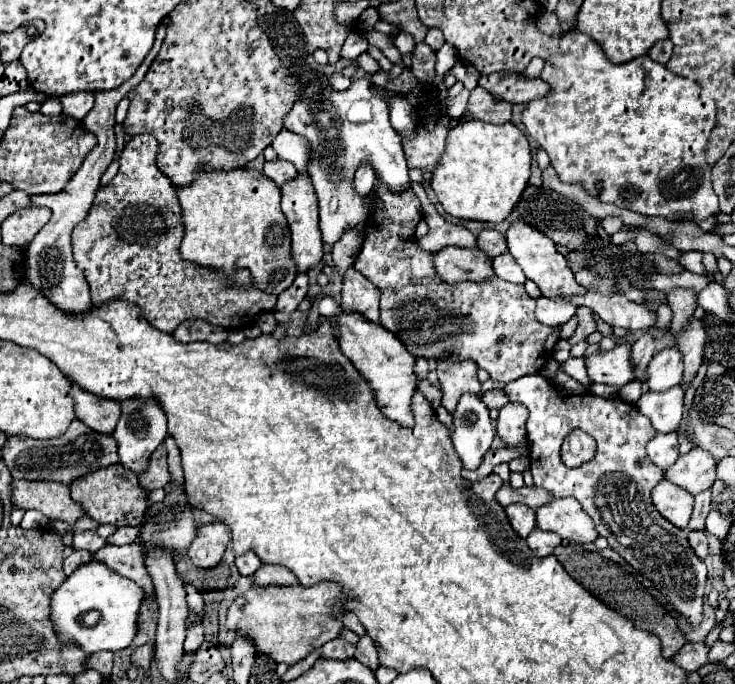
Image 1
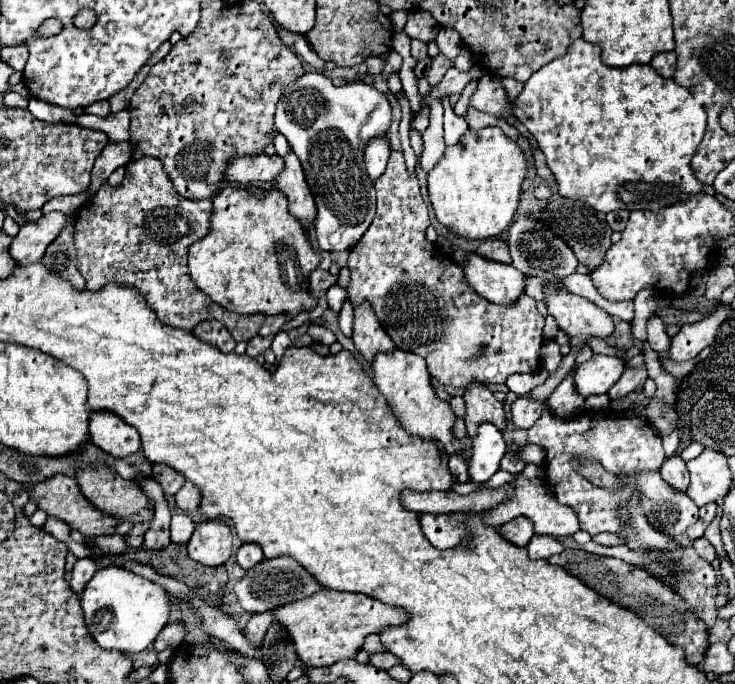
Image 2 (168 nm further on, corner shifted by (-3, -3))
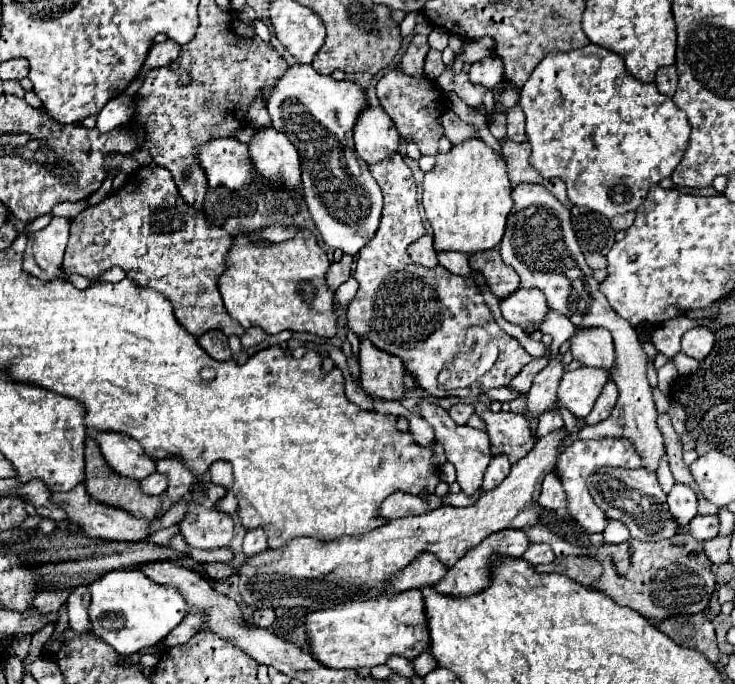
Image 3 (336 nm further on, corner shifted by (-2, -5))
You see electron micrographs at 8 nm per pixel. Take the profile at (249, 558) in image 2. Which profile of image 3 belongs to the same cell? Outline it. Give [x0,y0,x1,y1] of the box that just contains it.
[243,528,267,556]

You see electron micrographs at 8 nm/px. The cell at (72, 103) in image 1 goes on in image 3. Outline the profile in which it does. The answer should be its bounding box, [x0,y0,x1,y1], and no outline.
[97,96,135,132]

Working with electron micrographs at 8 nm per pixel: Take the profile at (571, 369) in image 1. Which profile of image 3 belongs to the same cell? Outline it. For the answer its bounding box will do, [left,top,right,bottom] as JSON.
[521,336,545,358]

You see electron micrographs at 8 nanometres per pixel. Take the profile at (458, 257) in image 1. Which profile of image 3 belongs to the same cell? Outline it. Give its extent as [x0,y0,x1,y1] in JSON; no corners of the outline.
[499,288,549,330]

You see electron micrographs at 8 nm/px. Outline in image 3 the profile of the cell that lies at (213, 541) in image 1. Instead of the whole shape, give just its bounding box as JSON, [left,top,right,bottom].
[179,472,235,550]

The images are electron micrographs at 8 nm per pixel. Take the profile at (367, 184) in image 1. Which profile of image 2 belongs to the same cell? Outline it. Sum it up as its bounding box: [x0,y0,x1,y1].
[364,138,390,180]

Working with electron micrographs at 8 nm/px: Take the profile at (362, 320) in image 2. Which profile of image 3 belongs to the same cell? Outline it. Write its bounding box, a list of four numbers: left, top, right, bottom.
[359,340,407,400]

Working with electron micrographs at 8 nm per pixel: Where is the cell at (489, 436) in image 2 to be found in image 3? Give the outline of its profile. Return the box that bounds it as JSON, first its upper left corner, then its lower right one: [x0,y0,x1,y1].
[483,456,511,492]

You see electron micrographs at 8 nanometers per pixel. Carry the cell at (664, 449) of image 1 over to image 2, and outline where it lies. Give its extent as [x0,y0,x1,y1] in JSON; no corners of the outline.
[660,454,688,490]

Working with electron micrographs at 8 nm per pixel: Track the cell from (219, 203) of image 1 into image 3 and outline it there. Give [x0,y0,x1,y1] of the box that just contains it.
[219,230,337,338]

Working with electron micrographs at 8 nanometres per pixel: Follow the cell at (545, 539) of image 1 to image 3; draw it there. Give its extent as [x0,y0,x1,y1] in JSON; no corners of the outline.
[521,544,555,566]

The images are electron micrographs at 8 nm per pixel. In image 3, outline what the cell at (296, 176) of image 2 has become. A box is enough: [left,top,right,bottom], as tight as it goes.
[249,126,301,190]

